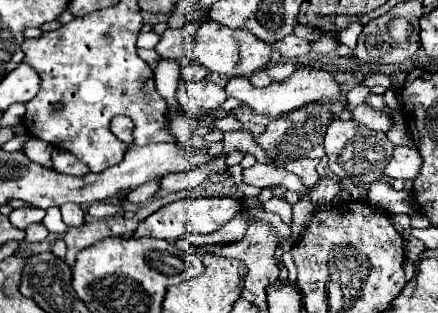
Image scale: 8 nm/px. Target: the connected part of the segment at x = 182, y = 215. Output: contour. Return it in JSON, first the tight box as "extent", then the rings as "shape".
{"extent":[134,197,240,241],"shape":[[[204,197],[204,199],[180,199],[150,215],[142,221],[134,233],[134,237],[156,237],[166,241],[176,241],[184,233],[214,233],[222,225],[226,225],[240,211],[240,201],[232,197]]]}

